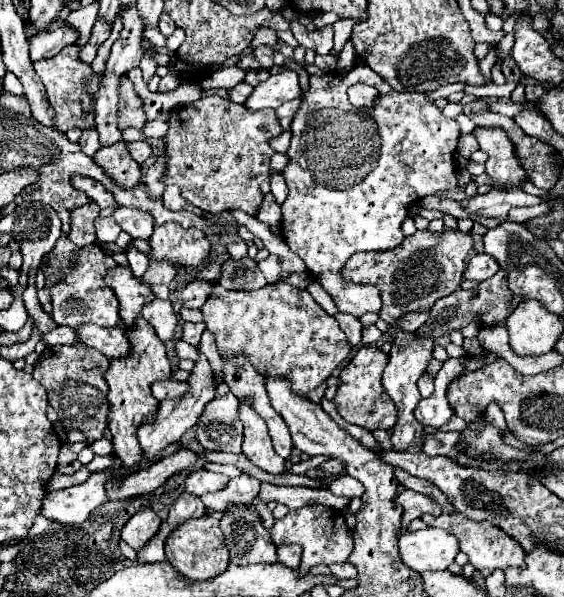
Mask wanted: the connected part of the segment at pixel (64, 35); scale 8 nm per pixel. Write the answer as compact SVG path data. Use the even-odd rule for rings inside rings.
M59 27L55 31L47 31L47 35L35 35L29 41L29 53L31 61L41 61L41 59L51 59L55 57L61 49L73 45L79 39L79 31L75 27Z

